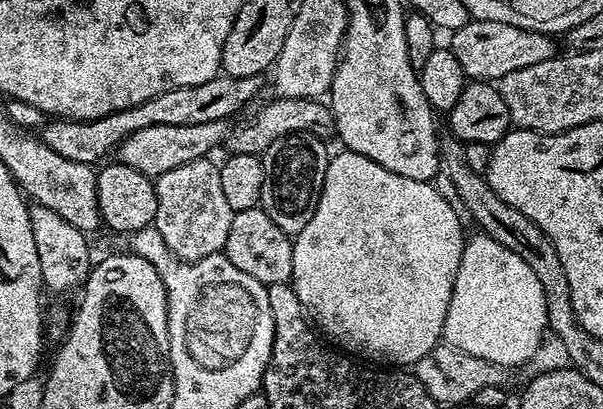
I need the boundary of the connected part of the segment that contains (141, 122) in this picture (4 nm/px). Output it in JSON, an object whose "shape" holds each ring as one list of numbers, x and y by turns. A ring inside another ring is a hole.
{"shape":[[220,75,209,79,209,83,197,83,197,87,177,87,173,91,165,91,165,95,157,95,137,107,129,107,125,111,117,111,113,115,105,115,96,121,69,121,51,119,42,126,41,139,49,151,57,151,64,159,73,159,73,163,85,163,95,167,100,164,99,157,114,150,133,131,141,131,143,127,153,127,161,123,213,123,227,121,234,113,239,113,259,93,259,77,229,77]]}

